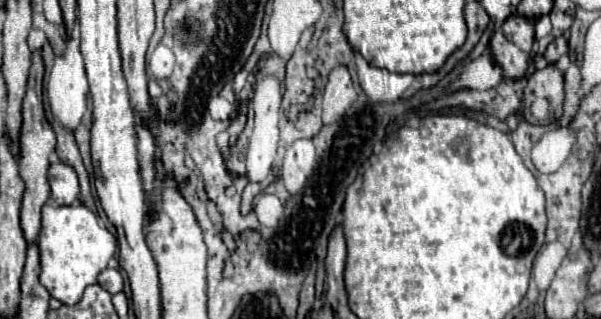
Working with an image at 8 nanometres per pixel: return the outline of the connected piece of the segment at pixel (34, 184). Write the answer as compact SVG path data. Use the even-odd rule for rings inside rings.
M35 52L33 66L29 70L27 94L23 100L23 130L21 130L21 158L19 158L19 174L25 182L25 192L21 202L21 230L23 230L23 238L27 240L27 246L35 244L41 232L41 206L49 200L49 184L47 184L49 154L55 150L55 132L49 126L43 110L41 82L43 82L43 60L41 60L41 52Z

